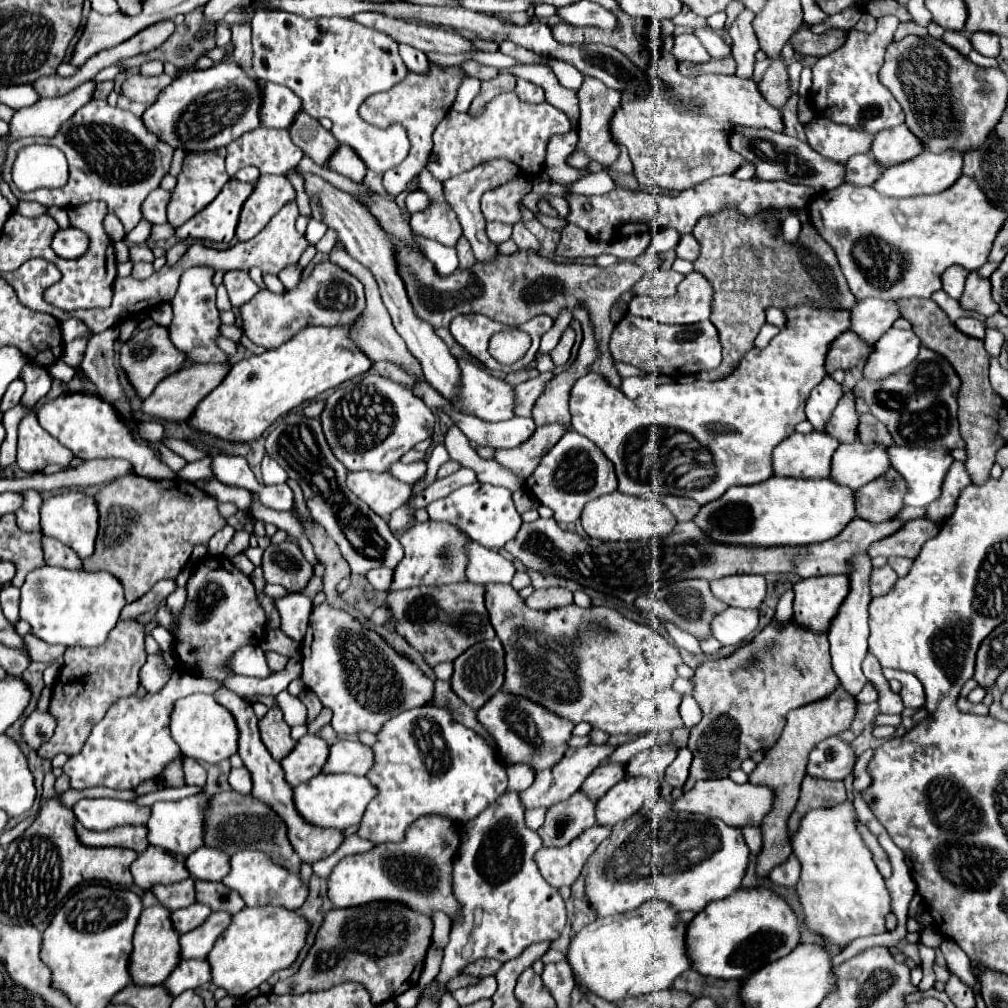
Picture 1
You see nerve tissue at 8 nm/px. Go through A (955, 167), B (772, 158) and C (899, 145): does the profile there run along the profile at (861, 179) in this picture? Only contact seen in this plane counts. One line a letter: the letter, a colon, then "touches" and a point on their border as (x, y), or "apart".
A: touches (878, 178)
B: touches (845, 173)
C: touches (877, 161)

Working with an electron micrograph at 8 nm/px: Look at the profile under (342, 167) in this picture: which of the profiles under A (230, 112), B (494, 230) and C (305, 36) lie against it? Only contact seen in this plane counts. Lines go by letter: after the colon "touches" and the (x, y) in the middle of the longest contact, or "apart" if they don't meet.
A: apart
B: apart
C: touches (354, 153)

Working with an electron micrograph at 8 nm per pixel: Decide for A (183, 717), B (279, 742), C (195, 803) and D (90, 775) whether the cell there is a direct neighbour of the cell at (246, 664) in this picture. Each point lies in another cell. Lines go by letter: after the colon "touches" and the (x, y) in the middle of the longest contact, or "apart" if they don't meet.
A: apart
B: apart
C: apart
D: touches (252, 676)

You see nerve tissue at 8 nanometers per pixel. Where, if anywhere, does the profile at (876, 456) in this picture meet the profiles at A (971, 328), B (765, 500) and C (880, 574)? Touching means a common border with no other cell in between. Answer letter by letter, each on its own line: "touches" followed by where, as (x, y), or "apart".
A: apart
B: touches (842, 484)
C: apart

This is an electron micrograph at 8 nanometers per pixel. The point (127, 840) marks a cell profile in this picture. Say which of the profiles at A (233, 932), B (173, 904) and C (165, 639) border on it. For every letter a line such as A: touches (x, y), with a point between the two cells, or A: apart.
A: apart
B: apart
C: apart

